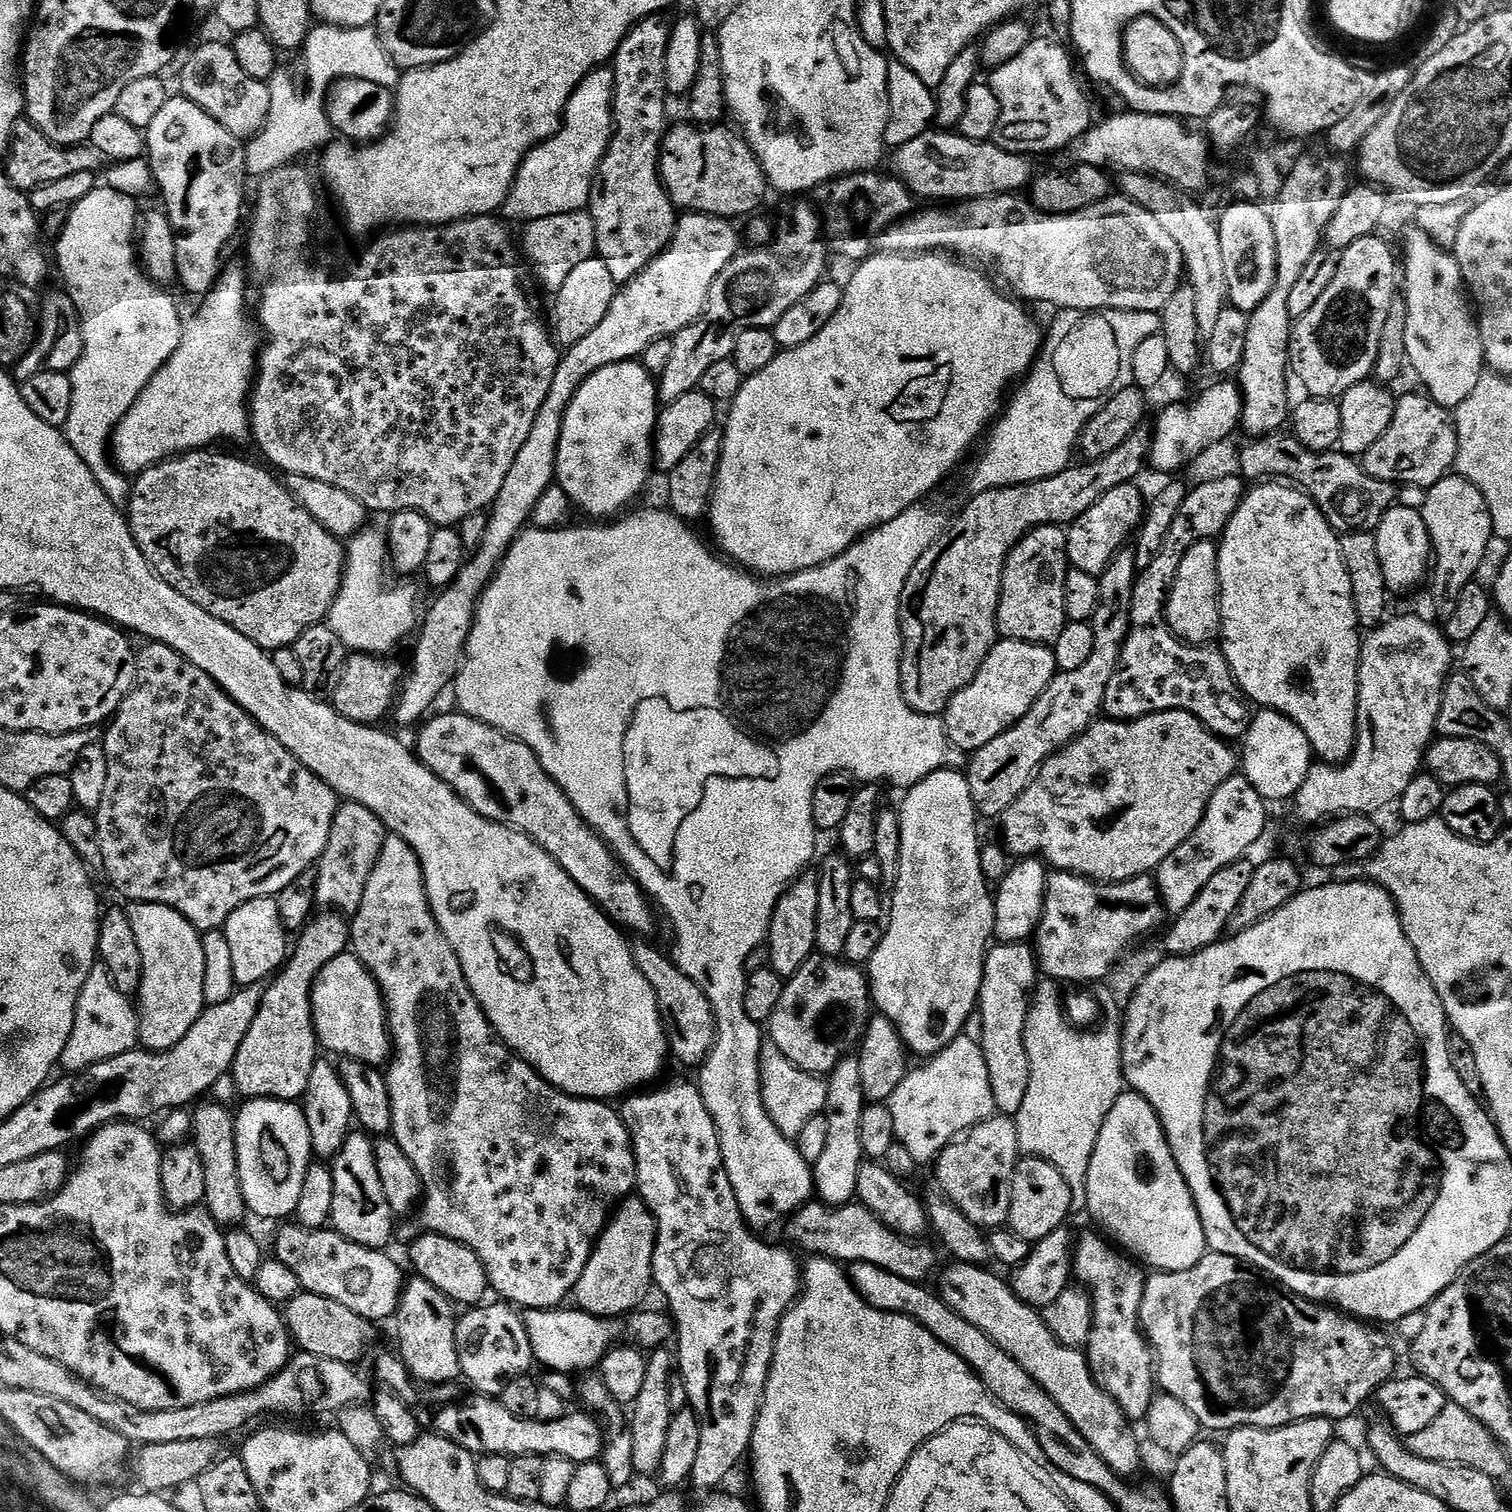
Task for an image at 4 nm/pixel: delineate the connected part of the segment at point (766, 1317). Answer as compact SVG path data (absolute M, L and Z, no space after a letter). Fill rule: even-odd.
M672 1080L669 1084L661 1083L661 1088L653 1087L652 1093L648 1090L640 1090L635 1094L623 1097L618 1111L626 1130L632 1139L632 1149L636 1158L636 1187L640 1199L646 1202L650 1214L656 1219L656 1249L654 1250L654 1262L652 1274L655 1287L660 1288L662 1295L668 1299L667 1307L674 1321L674 1345L678 1353L678 1375L685 1380L689 1395L688 1407L692 1409L698 1418L698 1426L702 1430L702 1439L698 1445L698 1458L694 1462L692 1471L691 1487L696 1487L700 1494L708 1494L719 1489L720 1484L740 1464L740 1459L749 1455L752 1447L752 1435L756 1429L756 1419L760 1416L760 1404L764 1401L764 1391L768 1385L768 1371L772 1369L772 1359L776 1349L776 1335L780 1329L782 1318L788 1313L789 1308L796 1303L802 1292L802 1264L796 1261L796 1256L788 1248L779 1248L776 1244L763 1244L757 1233L753 1231L744 1215L734 1194L734 1186L730 1186L730 1178L724 1169L724 1159L720 1149L720 1139L714 1118L710 1118L710 1110L700 1097L699 1087L688 1080Z

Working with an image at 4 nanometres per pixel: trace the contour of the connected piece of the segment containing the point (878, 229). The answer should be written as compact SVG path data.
M876 170L854 172L851 176L821 184L814 192L815 203L822 206L822 224L827 235L829 232L837 240L837 250L851 262L866 260L873 255L880 235L899 220L913 215L918 208L917 197L897 176L879 176L878 173Z

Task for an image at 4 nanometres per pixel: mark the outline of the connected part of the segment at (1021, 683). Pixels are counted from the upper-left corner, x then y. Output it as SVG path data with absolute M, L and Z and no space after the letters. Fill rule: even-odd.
M997 639L978 674L952 699L943 714L944 728L953 748L971 754L986 746L986 742L994 742L998 734L1014 726L1028 713L1057 671L1051 647L1021 640Z

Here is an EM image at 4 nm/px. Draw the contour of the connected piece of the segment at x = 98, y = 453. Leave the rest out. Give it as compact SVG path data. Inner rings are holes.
M96 187L86 194L86 198L71 205L72 244L60 244L56 248L56 256L54 252L54 264L60 267L63 287L80 316L84 343L82 358L78 358L70 373L74 402L70 402L70 418L66 418L62 431L74 454L90 466L90 474L94 474L98 486L106 490L106 498L110 498L110 502L121 510L132 503L133 481L116 467L110 455L112 436L134 402L138 402L138 394L146 390L150 378L154 378L154 374L158 374L158 370L162 370L162 366L172 357L174 350L178 350L178 342L185 330L185 325L180 324L179 306L164 293L167 291L161 285L144 274L139 263L134 262L134 237L138 232L136 208L137 201L127 191Z

